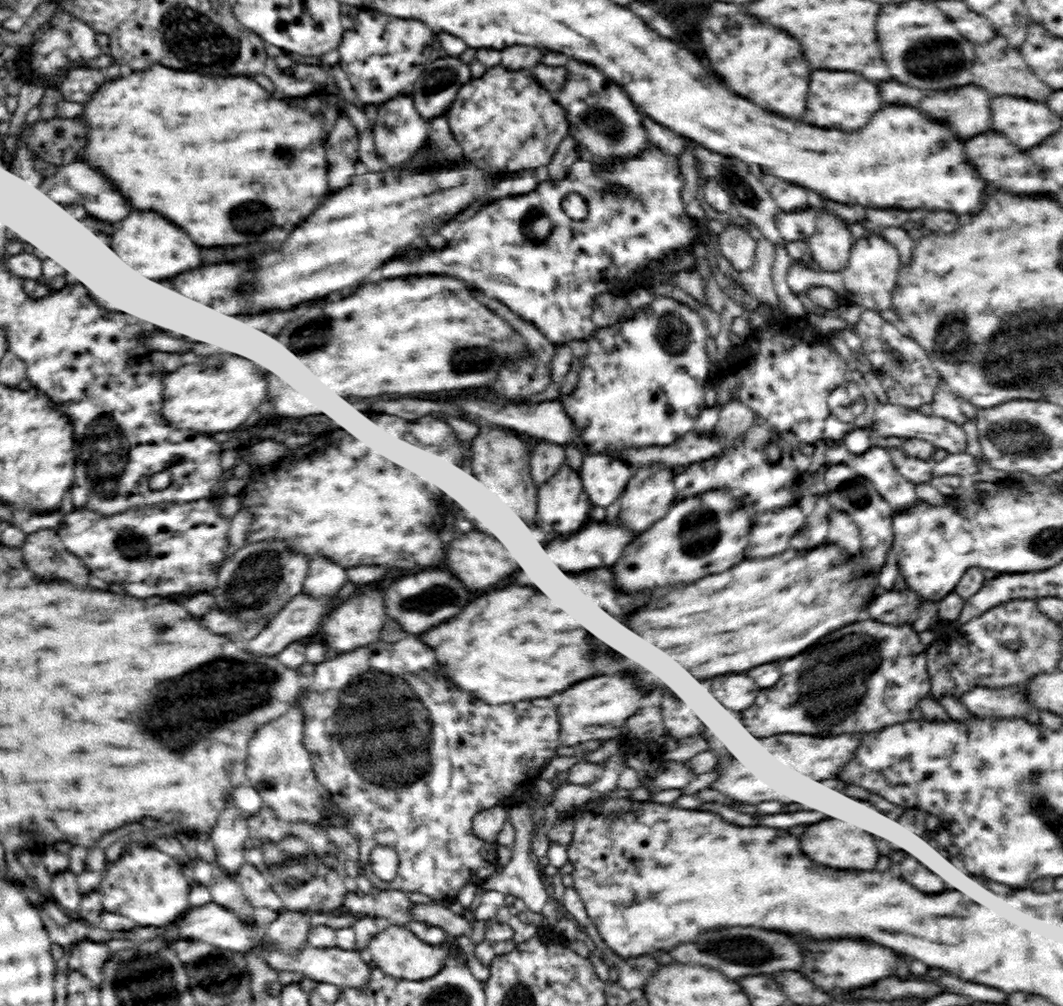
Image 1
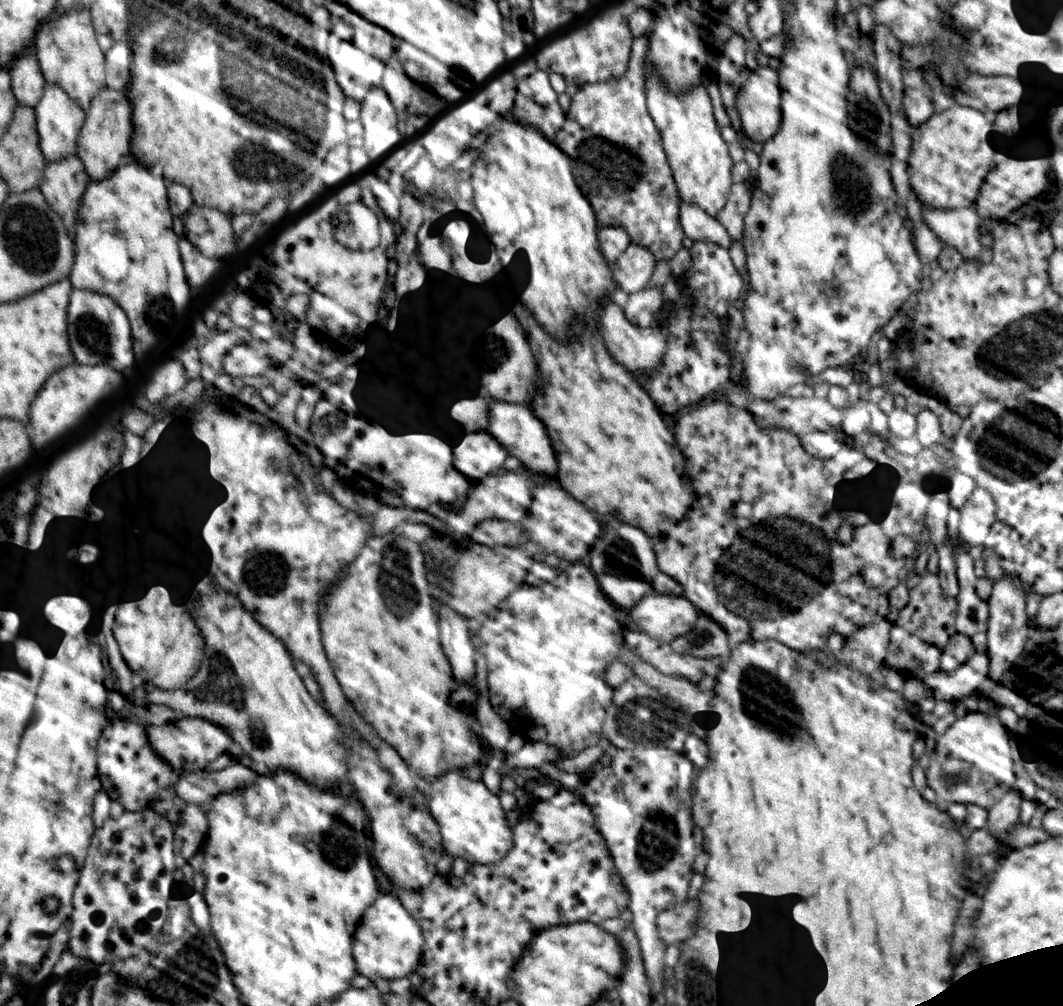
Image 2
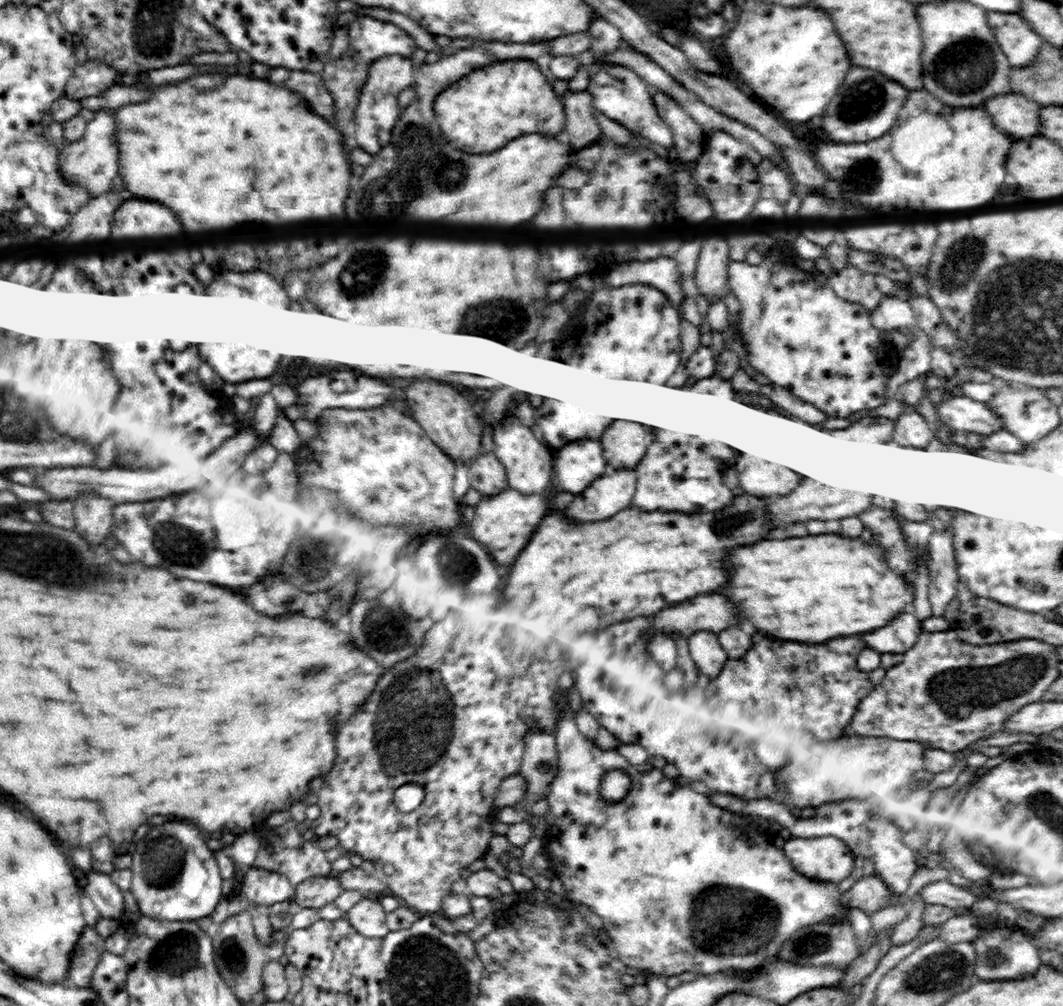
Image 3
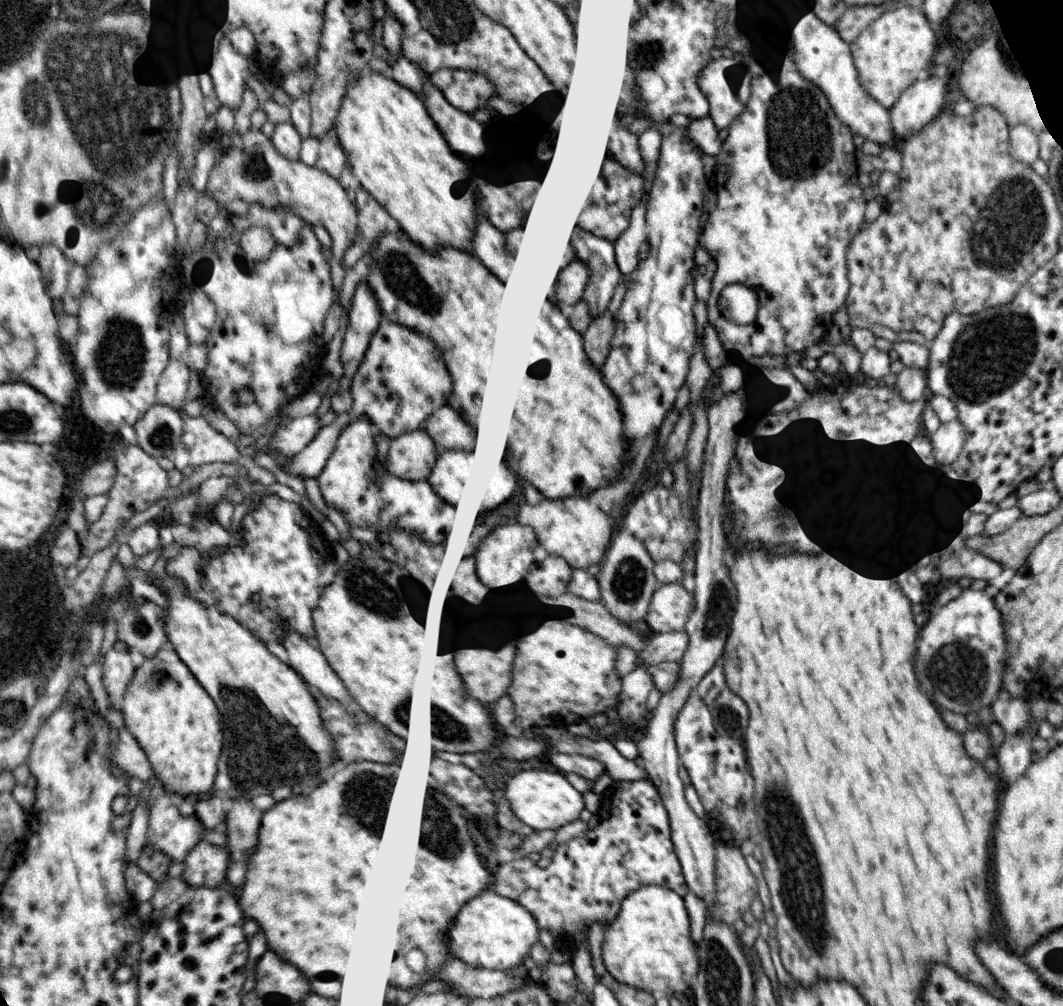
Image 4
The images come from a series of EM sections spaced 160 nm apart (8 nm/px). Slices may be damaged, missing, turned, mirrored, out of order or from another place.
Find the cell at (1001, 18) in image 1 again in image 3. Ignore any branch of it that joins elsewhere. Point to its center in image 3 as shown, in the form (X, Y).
(1044, 16)

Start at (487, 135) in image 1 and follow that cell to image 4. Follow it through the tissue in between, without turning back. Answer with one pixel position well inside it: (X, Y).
(179, 724)

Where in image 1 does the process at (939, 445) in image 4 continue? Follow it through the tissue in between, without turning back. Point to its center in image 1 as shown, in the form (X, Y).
(397, 952)

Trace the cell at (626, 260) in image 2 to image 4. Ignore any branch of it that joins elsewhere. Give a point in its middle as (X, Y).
(570, 286)

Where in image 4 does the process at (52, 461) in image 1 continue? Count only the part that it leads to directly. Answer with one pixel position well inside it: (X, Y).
(654, 946)

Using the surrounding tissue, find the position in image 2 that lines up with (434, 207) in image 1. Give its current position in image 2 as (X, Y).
(277, 680)

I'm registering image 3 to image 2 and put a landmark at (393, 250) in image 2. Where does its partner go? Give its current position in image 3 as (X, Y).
(793, 408)

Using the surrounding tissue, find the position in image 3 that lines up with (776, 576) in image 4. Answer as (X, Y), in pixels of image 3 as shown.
(372, 694)

